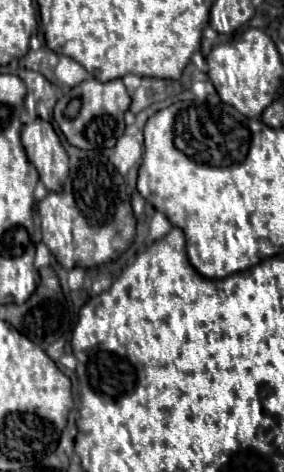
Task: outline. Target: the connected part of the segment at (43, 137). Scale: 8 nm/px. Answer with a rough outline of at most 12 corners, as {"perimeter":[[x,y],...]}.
{"perimeter":[[48,120],[22,128],[46,190],[60,190],[68,154]]}

